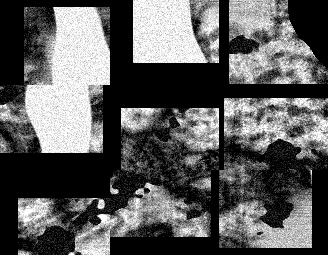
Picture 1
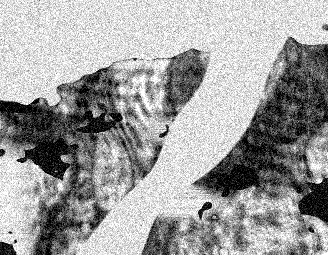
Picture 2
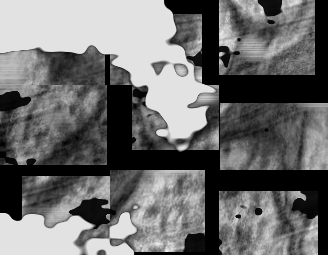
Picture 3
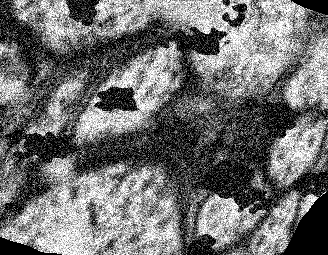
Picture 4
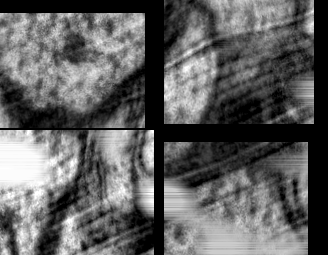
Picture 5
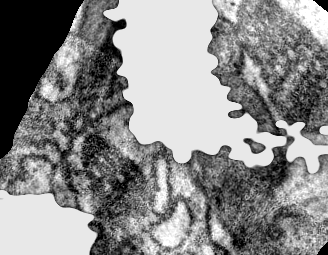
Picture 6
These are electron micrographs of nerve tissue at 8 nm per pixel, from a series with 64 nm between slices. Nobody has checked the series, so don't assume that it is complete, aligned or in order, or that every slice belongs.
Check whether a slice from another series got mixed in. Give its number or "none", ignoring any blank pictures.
6

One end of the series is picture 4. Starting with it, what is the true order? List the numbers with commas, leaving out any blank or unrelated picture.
4, 5, 1, 2, 3

